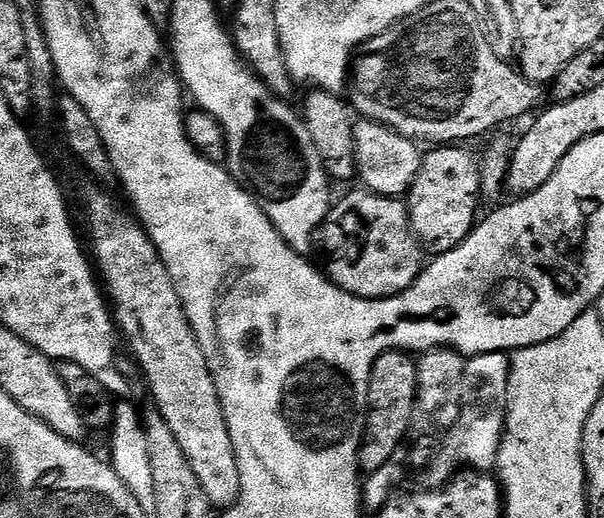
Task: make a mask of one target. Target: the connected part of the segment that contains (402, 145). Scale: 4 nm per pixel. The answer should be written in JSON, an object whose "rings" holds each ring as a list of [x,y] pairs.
{"rings":[[[360,118],[353,133],[355,142],[355,170],[357,179],[366,190],[378,195],[406,196],[423,164],[420,144],[397,133],[392,127]]]}

